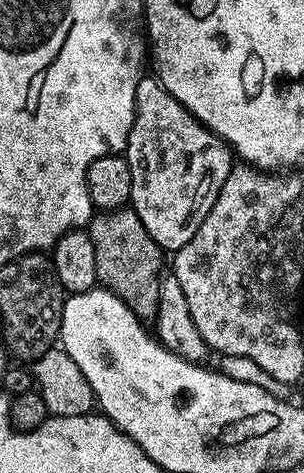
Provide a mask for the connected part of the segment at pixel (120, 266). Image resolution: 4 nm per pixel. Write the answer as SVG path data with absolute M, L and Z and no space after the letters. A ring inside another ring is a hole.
M126 205L117 211L97 211L89 220L87 230L91 245L95 245L98 284L119 296L142 321L156 320L163 252L151 233L143 229L143 221L139 221L132 206Z

